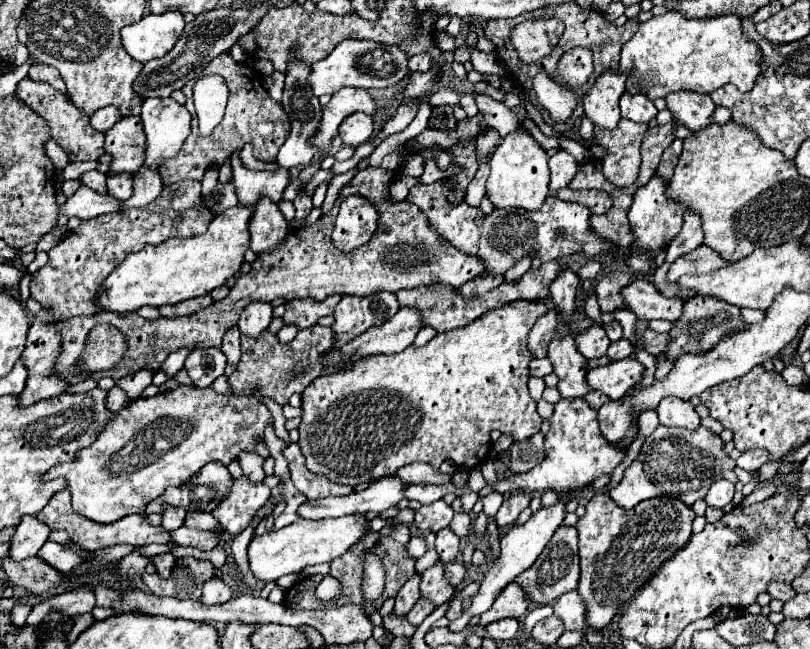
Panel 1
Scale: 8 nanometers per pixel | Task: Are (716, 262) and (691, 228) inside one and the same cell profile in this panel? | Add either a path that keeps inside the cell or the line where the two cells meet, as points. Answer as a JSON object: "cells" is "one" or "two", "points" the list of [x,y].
{"cells":"two","points":[[667,271],[680,257],[689,255],[704,243]]}

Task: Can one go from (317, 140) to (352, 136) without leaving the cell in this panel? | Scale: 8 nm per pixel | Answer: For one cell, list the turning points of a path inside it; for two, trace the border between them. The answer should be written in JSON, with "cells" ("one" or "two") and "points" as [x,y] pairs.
{"cells":"two","points":[[338,135],[339,126],[342,125],[342,123],[348,117],[351,117],[351,114],[354,114],[355,112],[364,112],[365,114],[372,115]]}

